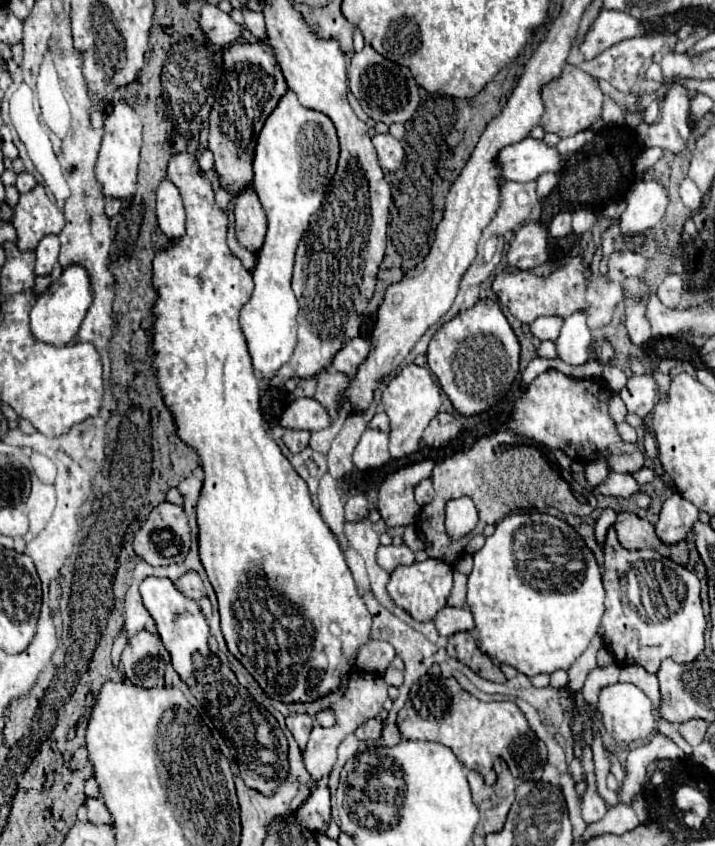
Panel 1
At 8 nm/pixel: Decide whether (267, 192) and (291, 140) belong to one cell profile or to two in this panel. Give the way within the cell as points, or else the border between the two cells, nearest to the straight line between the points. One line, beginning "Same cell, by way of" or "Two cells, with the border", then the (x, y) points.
Same cell, by way of (281, 166)

